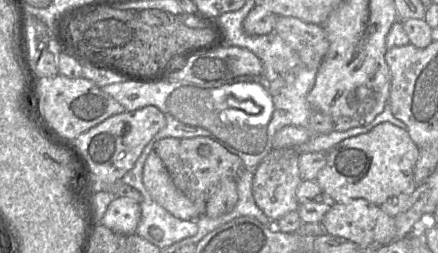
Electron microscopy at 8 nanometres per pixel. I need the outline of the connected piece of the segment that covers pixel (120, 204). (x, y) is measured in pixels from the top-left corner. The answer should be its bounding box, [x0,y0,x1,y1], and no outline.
[101,197,141,234]

